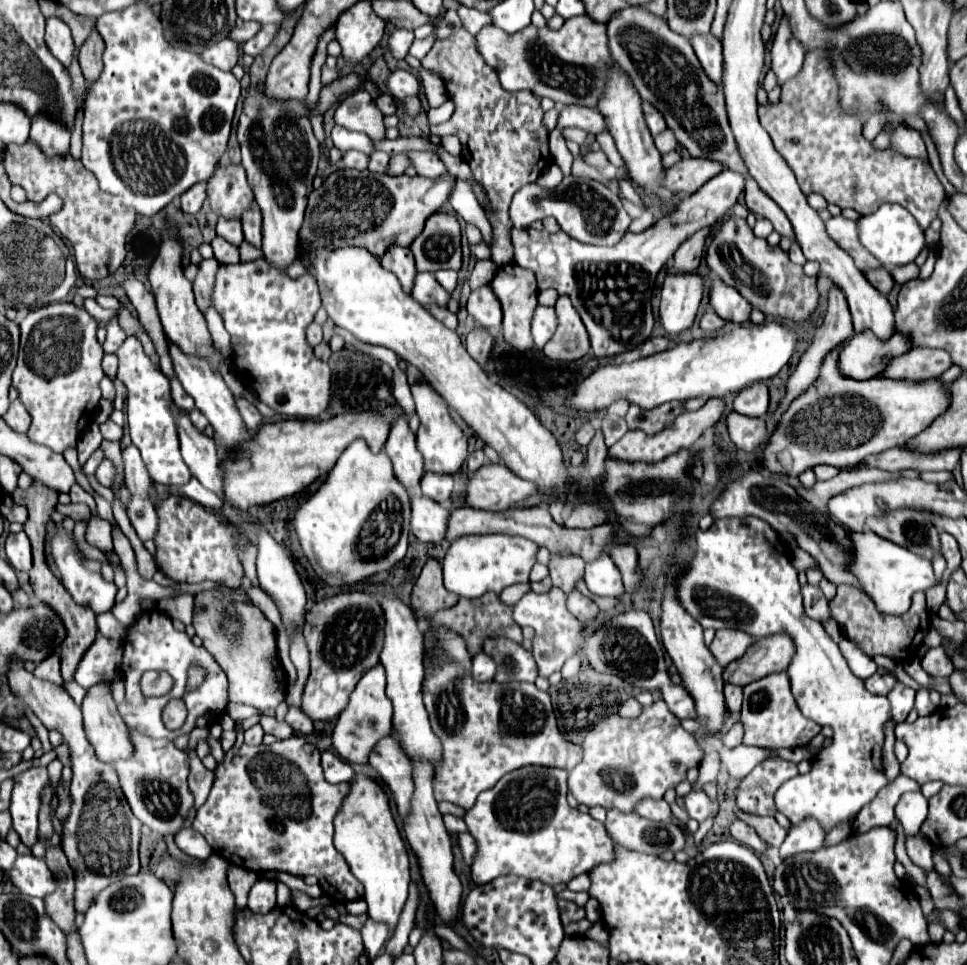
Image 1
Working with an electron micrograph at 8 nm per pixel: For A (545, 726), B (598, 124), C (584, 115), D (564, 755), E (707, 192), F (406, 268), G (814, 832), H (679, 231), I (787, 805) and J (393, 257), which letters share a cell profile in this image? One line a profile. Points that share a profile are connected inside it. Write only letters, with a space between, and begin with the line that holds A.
A D
B C
E H
F J
G
I

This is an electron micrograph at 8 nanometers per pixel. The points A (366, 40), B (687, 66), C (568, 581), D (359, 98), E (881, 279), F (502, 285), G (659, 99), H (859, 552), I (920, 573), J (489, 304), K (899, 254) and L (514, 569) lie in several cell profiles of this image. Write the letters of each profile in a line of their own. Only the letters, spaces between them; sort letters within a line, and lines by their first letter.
A
B G
C
D
E
F
H I
J
K
L

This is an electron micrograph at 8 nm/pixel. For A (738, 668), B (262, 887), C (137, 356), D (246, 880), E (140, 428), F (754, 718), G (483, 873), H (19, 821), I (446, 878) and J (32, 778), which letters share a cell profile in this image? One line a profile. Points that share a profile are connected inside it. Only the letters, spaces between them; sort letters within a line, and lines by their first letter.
A
B
C E
D
F
G
H J
I

